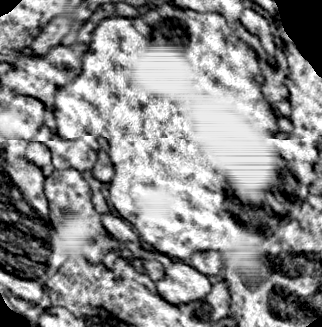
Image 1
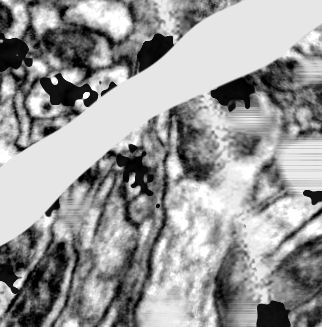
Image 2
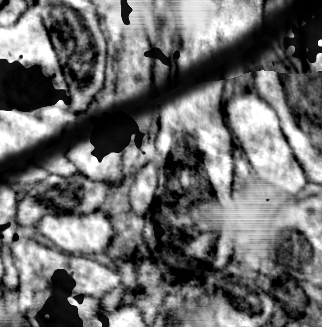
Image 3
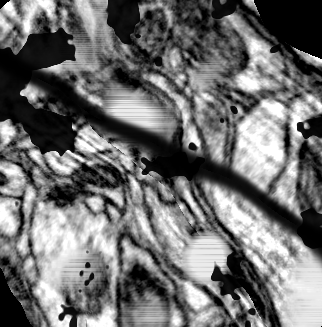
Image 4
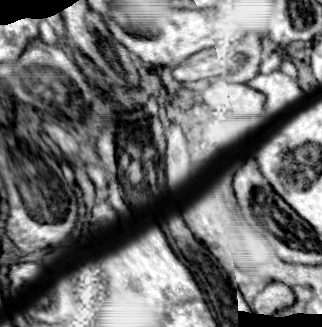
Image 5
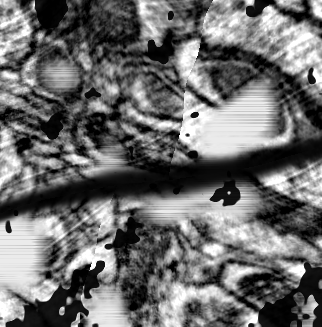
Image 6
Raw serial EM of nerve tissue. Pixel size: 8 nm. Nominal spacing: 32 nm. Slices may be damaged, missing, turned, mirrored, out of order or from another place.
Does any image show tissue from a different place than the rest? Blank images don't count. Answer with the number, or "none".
1

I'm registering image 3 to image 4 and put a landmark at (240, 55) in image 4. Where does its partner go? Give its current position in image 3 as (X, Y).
(303, 237)

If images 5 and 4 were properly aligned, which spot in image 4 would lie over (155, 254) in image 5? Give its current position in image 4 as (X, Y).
(253, 234)

